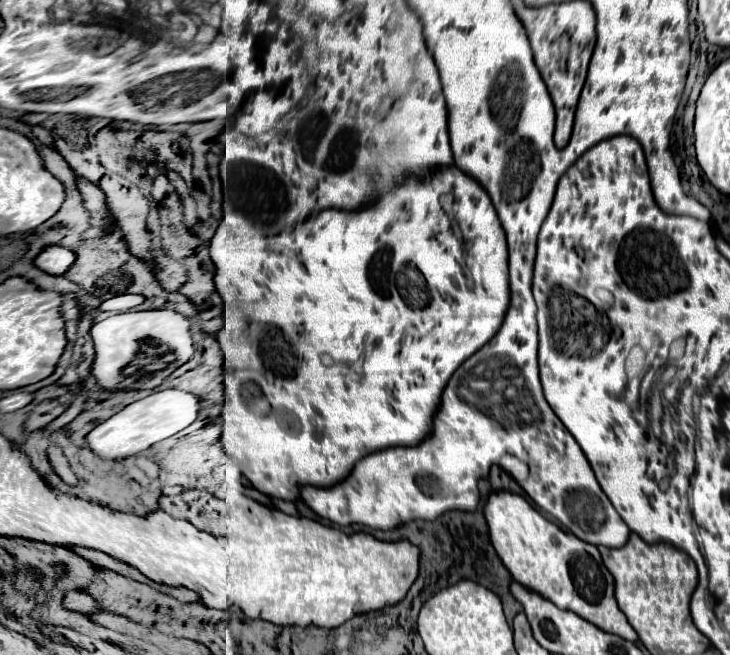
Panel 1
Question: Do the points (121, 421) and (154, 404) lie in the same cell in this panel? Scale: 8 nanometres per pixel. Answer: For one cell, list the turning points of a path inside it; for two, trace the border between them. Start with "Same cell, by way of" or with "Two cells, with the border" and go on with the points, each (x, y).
Same cell, by way of (138, 413)

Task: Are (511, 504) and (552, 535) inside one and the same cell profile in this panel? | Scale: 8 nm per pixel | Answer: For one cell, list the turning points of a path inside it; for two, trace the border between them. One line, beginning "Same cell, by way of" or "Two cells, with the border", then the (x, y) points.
Same cell, by way of (539, 537)

